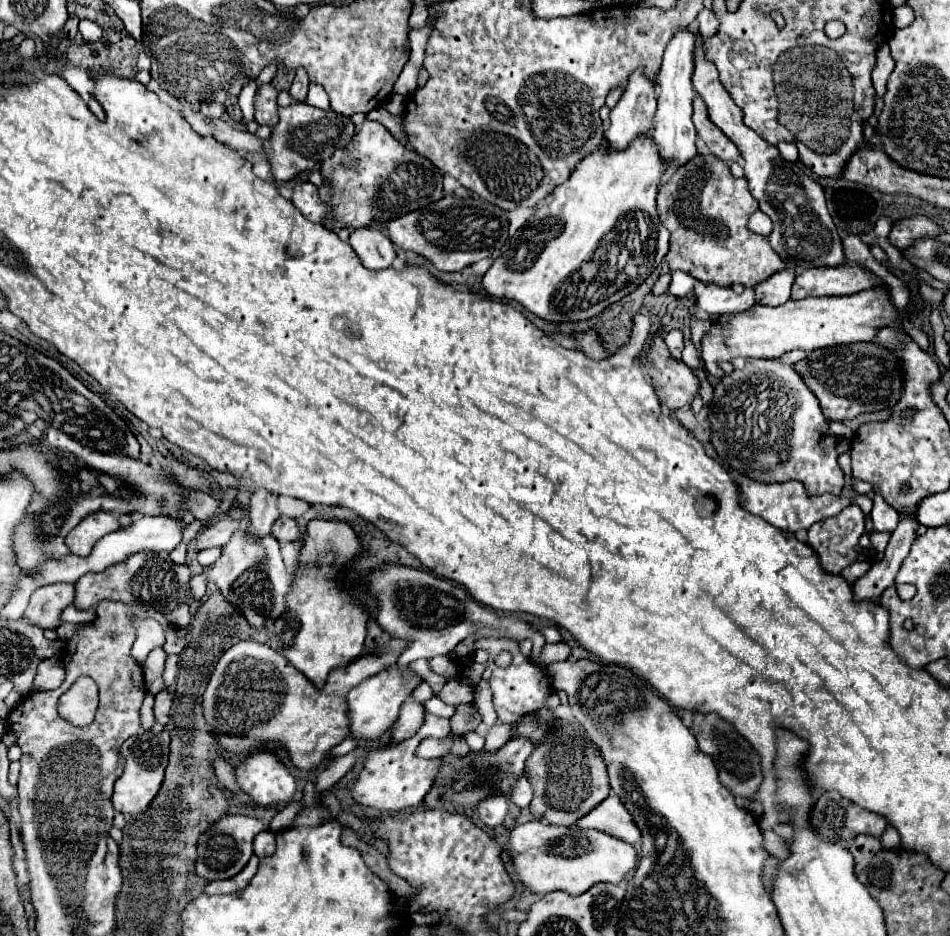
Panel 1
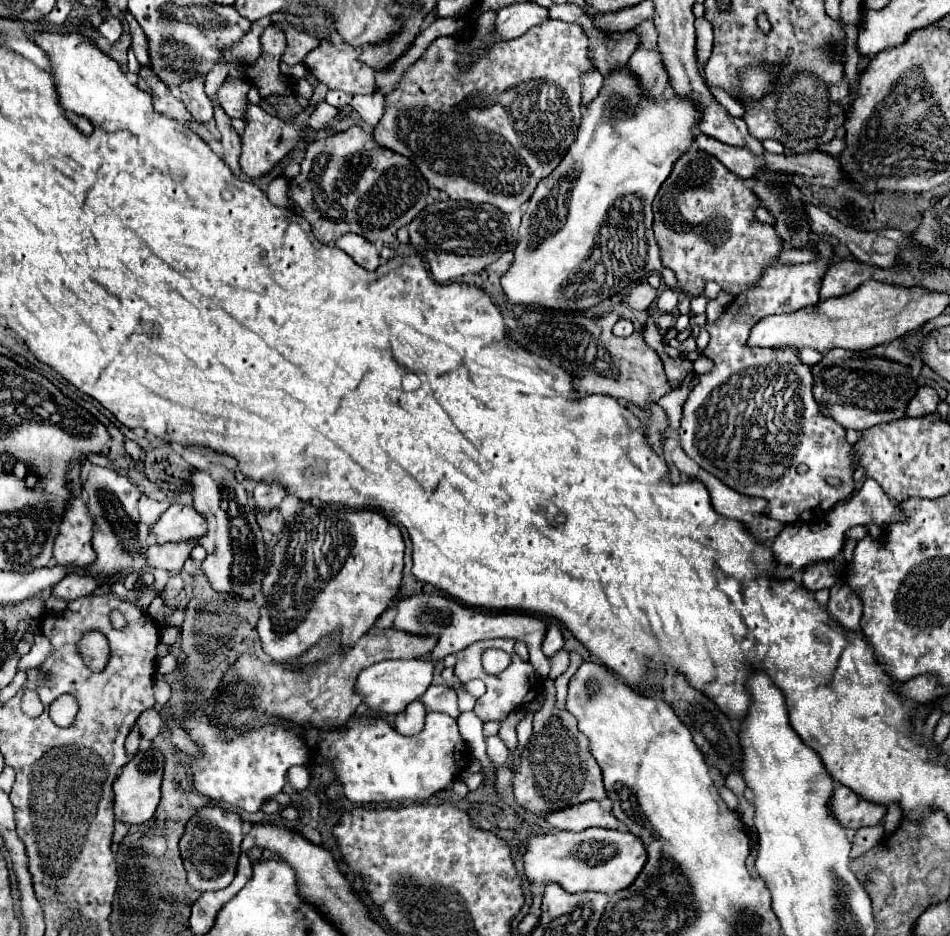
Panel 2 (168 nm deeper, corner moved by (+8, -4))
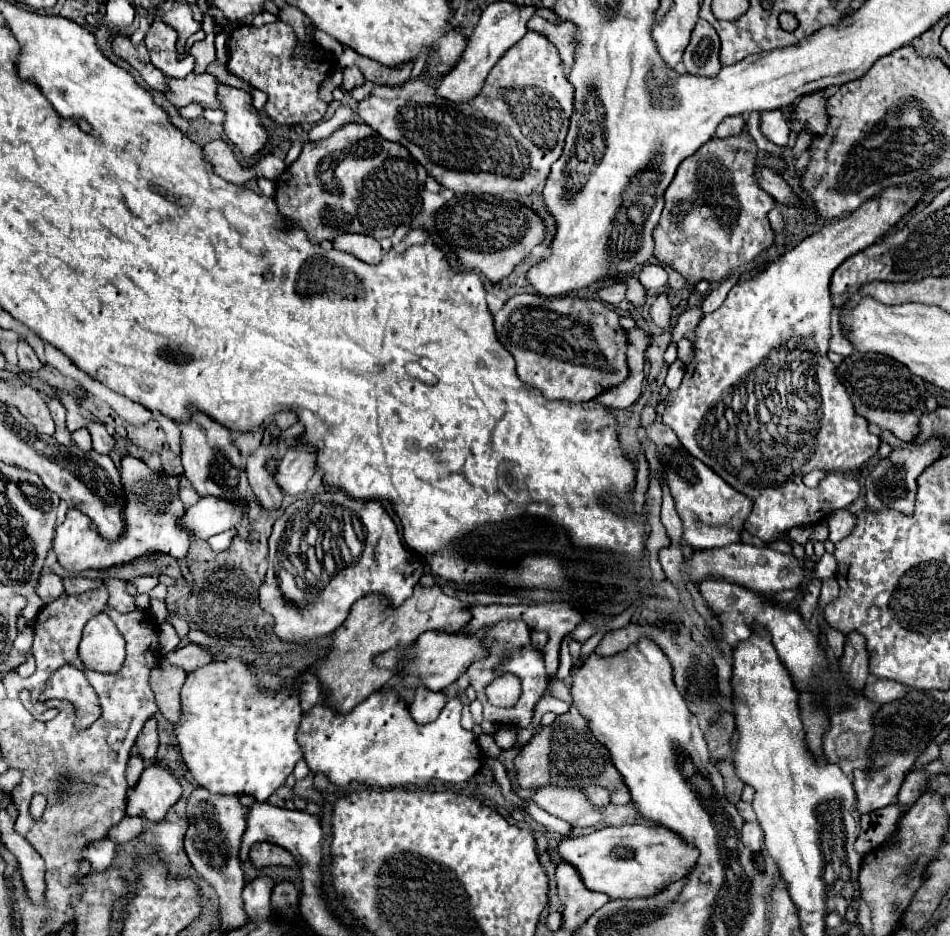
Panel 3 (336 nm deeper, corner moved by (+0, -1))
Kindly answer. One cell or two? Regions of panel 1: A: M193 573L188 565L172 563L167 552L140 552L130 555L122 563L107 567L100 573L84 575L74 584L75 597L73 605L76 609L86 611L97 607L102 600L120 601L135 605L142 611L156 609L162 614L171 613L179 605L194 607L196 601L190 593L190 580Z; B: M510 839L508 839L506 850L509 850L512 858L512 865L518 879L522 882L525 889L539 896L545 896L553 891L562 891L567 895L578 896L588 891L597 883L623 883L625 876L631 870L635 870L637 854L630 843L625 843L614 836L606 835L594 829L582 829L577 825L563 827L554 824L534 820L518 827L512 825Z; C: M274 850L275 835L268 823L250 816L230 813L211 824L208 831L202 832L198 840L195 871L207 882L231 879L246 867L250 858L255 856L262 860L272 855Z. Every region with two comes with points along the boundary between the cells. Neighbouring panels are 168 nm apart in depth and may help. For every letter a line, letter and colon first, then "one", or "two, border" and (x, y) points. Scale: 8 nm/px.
A: one
B: one
C: two, border (270, 831), (263, 830), (252, 840), (254, 855)

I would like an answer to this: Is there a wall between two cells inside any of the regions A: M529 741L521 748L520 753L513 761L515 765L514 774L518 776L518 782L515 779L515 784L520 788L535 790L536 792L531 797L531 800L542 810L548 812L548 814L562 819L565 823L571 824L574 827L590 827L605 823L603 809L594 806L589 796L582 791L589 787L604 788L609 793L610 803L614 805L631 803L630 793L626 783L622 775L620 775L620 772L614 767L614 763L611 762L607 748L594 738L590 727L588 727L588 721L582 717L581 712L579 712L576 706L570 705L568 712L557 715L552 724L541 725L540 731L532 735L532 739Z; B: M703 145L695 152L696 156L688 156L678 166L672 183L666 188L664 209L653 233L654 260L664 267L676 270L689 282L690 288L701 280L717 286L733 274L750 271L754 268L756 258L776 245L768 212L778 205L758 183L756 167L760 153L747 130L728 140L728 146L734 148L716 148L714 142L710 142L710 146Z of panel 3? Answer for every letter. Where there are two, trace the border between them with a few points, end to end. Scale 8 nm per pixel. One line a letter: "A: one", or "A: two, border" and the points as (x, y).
A: two, border (581, 790), (579, 788), (543, 786), (536, 791)
B: one

